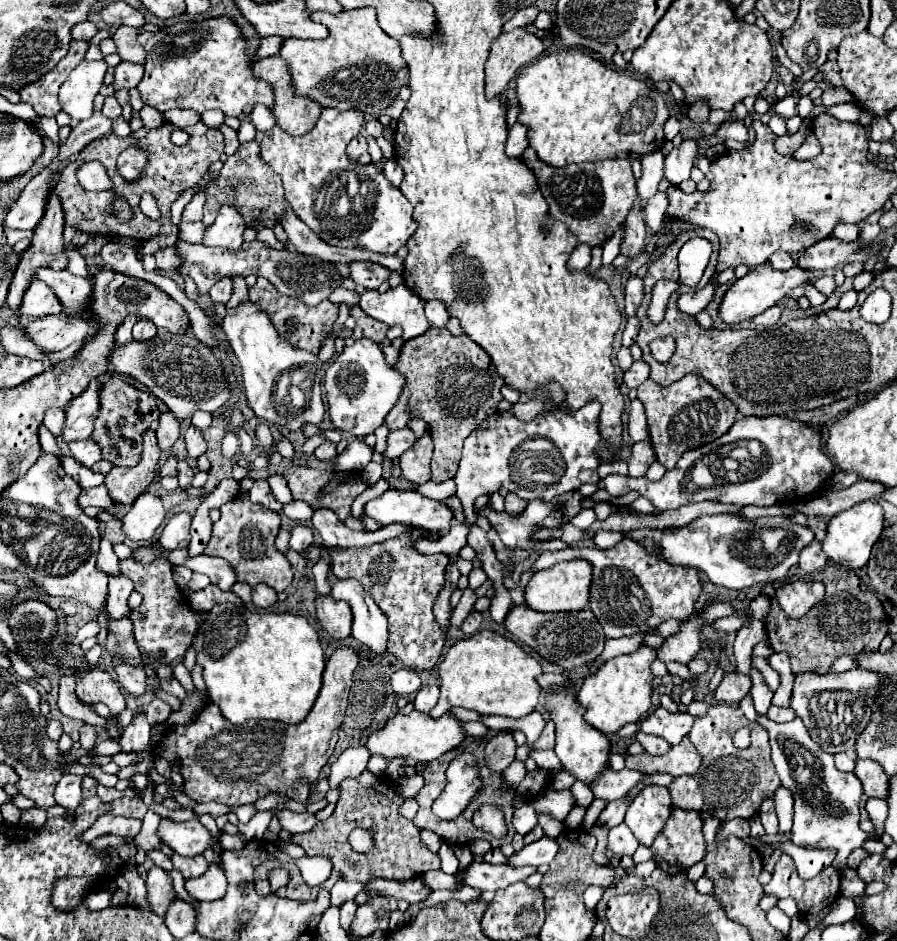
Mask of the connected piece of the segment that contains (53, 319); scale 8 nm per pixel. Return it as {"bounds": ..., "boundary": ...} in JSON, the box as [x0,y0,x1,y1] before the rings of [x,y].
{"bounds":[24,311,90,353],"boundary":[[[64,311],[60,315],[48,315],[30,321],[24,329],[24,335],[44,353],[52,353],[66,349],[74,341],[84,341],[88,327],[90,323],[86,319]]]}

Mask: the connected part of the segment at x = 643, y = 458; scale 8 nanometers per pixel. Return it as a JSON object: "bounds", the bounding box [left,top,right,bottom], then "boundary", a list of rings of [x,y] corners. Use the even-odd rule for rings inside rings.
{"bounds":[628,441,656,477],"boundary":[[[648,441],[634,443],[632,457],[628,461],[628,467],[630,467],[628,475],[630,477],[646,477],[646,471],[654,461],[656,461],[656,455],[652,451],[652,443],[648,443]]]}

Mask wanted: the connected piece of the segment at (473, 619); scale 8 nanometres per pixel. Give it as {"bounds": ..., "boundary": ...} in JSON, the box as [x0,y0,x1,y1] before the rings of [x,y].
{"bounds":[462,611,482,637],"boundary":[[[478,611],[470,613],[470,615],[468,615],[468,619],[462,623],[462,631],[464,631],[464,635],[466,635],[466,637],[470,637],[470,635],[478,633],[480,623],[482,623],[482,615],[480,615]]]}

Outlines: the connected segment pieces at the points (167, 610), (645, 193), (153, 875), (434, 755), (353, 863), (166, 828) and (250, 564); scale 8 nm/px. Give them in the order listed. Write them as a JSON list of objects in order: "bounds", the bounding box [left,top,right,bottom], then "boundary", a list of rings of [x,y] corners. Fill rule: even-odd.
[{"bounds":[118,555,198,663],"boundary":[[[130,555],[126,559],[120,559],[118,565],[120,571],[132,579],[134,591],[138,591],[144,597],[142,605],[130,613],[138,647],[150,659],[162,663],[172,663],[174,659],[182,657],[198,629],[198,613],[188,607],[186,597],[174,583],[170,561],[164,555],[158,555],[152,563],[142,563],[134,555]]]},{"bounds":[638,151,664,205],"boundary":[[[652,151],[648,155],[642,155],[640,163],[642,163],[642,177],[638,179],[638,193],[642,195],[642,205],[646,205],[646,201],[656,193],[658,183],[662,179],[664,153]]]},{"bounds":[146,867,176,917],"boundary":[[[152,867],[152,871],[148,871],[146,877],[146,889],[148,889],[148,903],[152,907],[152,913],[162,917],[166,913],[168,903],[176,895],[172,887],[172,879],[160,867]]]},{"bounds":[366,711,466,763],"boundary":[[[412,711],[410,715],[396,713],[394,717],[390,717],[382,729],[374,731],[368,737],[366,749],[370,751],[370,755],[380,755],[384,759],[402,757],[402,759],[408,759],[410,763],[422,763],[422,761],[428,763],[428,761],[438,759],[446,751],[454,749],[456,745],[460,745],[464,737],[466,735],[464,735],[460,723],[454,717],[442,715],[440,719],[432,719],[432,717],[424,715],[424,713]]]},{"bounds":[290,769,440,889],"boundary":[[[364,769],[358,779],[344,779],[340,783],[340,799],[330,819],[316,823],[310,831],[294,833],[290,839],[292,843],[300,845],[308,857],[322,855],[332,861],[332,873],[328,881],[320,885],[320,889],[332,889],[340,877],[346,881],[368,881],[374,877],[414,879],[430,869],[440,869],[440,857],[422,845],[420,829],[398,813],[400,805],[402,797],[390,777],[372,775],[368,769]],[[354,827],[370,829],[374,833],[376,845],[368,853],[356,853],[348,845],[348,833]]]},{"bounds":[158,819,212,855],"boundary":[[[160,819],[158,837],[164,845],[168,845],[178,855],[198,855],[206,847],[212,845],[212,837],[208,829],[200,821],[176,823],[172,819]]]},{"bounds":[204,497,292,591],"boundary":[[[248,497],[244,499],[232,499],[220,507],[220,519],[212,527],[212,537],[204,551],[218,551],[218,553],[204,553],[204,555],[216,555],[226,559],[236,575],[238,581],[248,585],[266,583],[274,591],[284,591],[292,583],[292,567],[290,561],[276,549],[274,539],[280,529],[280,515],[272,509],[266,509],[262,505],[254,505]]]}]

